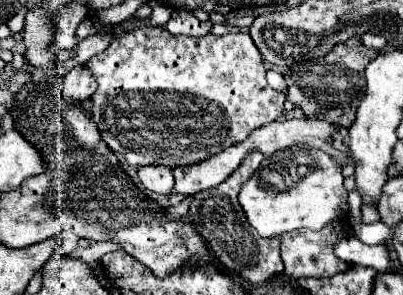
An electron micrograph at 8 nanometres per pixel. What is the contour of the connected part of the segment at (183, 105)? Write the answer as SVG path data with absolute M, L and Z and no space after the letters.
M141 27L113 39L103 53L93 55L85 65L98 84L91 119L107 147L131 167L163 165L175 169L201 163L245 141L251 131L273 123L283 113L285 95L267 85L265 63L247 33L189 37L173 35L163 27Z

